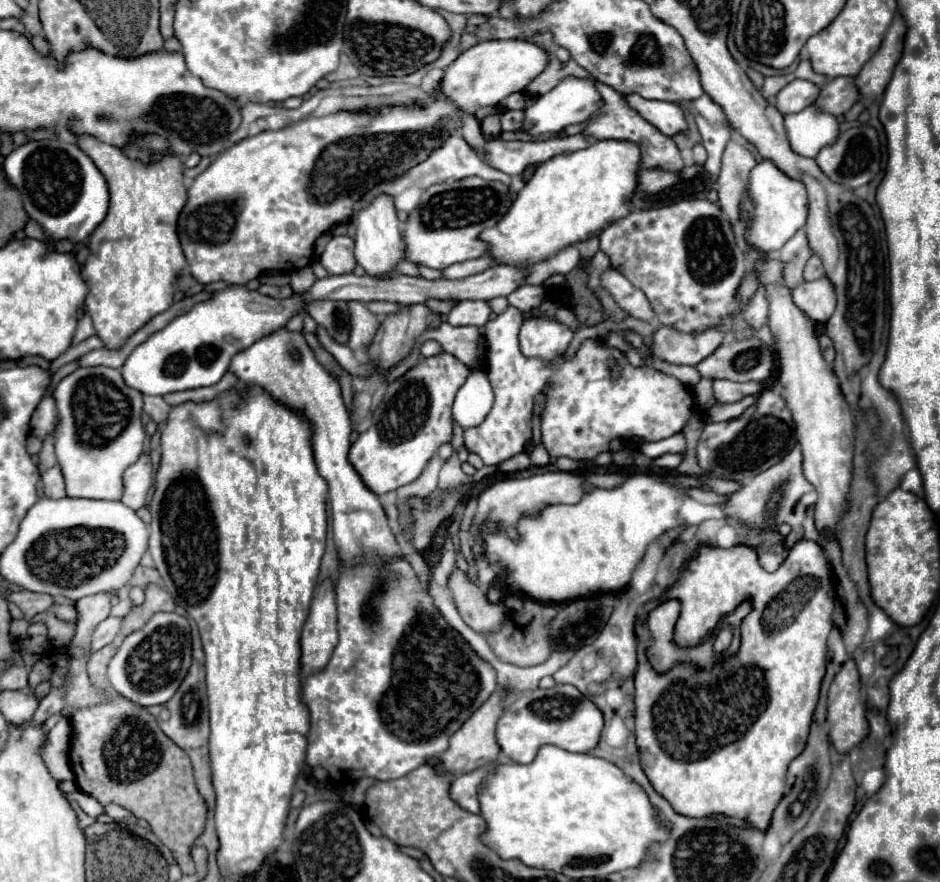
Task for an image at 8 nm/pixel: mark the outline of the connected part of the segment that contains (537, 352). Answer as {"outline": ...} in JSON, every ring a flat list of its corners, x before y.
{"outline":[[528,318,520,330,520,348,524,356,538,356,542,360,552,360,566,352,572,342,574,332,560,322]]}

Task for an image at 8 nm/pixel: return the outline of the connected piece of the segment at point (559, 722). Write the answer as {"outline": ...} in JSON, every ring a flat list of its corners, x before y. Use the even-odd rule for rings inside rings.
{"outline":[[558,684,550,690,536,688,532,692,524,692,512,704,508,704,496,724,496,740,504,758,528,764,544,744,554,744,568,752,588,752,596,748,602,726,604,718,600,710,586,696,582,696,578,688]]}

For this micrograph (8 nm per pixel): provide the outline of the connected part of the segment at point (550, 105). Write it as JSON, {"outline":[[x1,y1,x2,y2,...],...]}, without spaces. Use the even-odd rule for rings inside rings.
{"outline":[[564,78,556,88,552,88,548,94,540,96,532,106,526,108,522,128,518,132,528,132,530,136,544,136,544,134,558,134,566,130,572,124,586,122,592,112,596,112,602,106,602,98,594,86,592,80,578,80,578,78]]}

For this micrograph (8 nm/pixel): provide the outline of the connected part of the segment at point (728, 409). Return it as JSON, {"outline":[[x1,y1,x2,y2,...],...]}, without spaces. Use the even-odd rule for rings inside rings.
{"outline":[[744,396,738,402,730,402,730,404,714,404,706,416,708,422,724,422,724,420,734,420,736,416,740,416,740,412,744,412,744,408,748,408,748,404,754,404,756,396]]}

